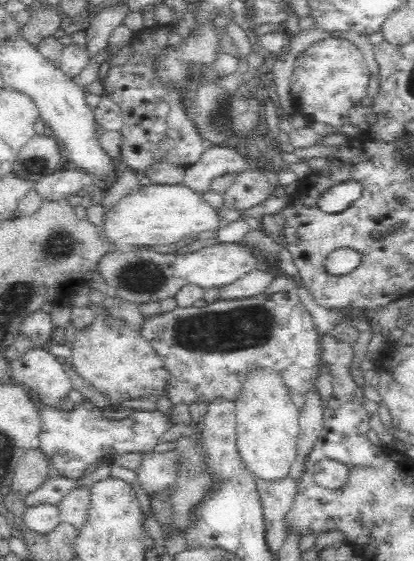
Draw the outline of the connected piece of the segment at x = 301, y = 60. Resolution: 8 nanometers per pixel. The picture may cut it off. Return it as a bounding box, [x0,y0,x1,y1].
[289,38,372,127]

